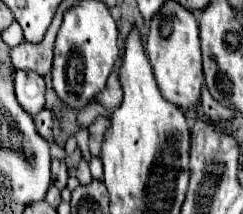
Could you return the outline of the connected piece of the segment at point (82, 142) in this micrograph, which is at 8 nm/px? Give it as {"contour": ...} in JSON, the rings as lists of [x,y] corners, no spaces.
{"contour":[[[86,128],[80,129],[73,137],[77,142],[77,146],[81,150],[83,156],[86,156],[86,160],[90,161],[91,154],[88,148],[88,131]]]}

